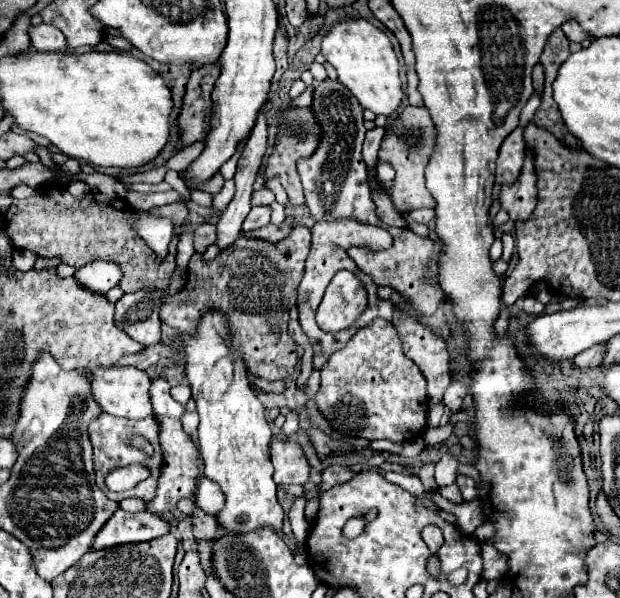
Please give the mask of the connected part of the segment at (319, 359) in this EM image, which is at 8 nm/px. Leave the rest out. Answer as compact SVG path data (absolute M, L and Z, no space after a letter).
M338 219L338 221L332 221L332 223L316 223L312 227L312 247L310 247L310 255L306 259L306 269L304 269L304 277L300 281L300 287L298 287L298 299L296 299L296 305L298 305L298 311L300 311L300 325L304 329L304 333L308 335L310 339L310 345L314 349L314 357L312 357L312 367L314 369L320 369L328 357L338 351L340 347L344 347L348 343L348 339L364 325L368 325L372 319L376 317L384 317L386 321L392 319L392 313L394 313L394 303L392 301L380 301L376 295L370 295L370 303L368 303L368 311L364 311L364 315L360 315L360 319L356 319L356 325L348 327L348 331L340 331L340 333L324 333L316 321L314 321L314 313L322 301L322 295L326 291L326 285L332 281L332 277L340 271L340 269L348 269L352 271L354 275L358 275L358 269L354 267L354 263L350 261L350 257L346 255L346 249L350 245L356 247L364 247L371 250L369 245L374 245L374 251L382 251L382 249L388 249L392 245L392 237L388 231L380 229L380 227L370 227L370 225L362 225L362 223L356 223L352 219Z

